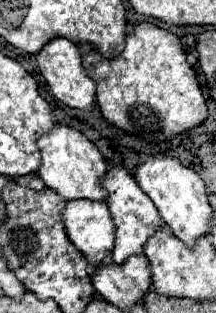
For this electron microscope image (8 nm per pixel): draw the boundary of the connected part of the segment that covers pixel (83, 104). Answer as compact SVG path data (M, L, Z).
M54 38L42 48L42 52L36 54L36 60L38 60L38 68L44 80L48 82L52 94L60 102L64 102L70 108L78 108L78 110L90 110L96 104L96 82L86 74L82 66L80 50L74 42L66 38Z

